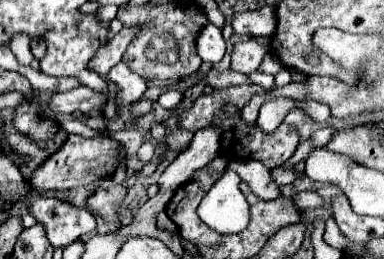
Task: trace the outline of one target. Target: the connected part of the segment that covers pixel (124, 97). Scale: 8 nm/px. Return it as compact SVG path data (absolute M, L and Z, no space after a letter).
M123 61L117 63L109 71L107 77L115 77L119 89L121 89L121 95L117 95L117 103L123 103L123 105L133 105L135 101L139 101L147 89L145 81L139 75L135 75L133 71L129 71L129 67Z

